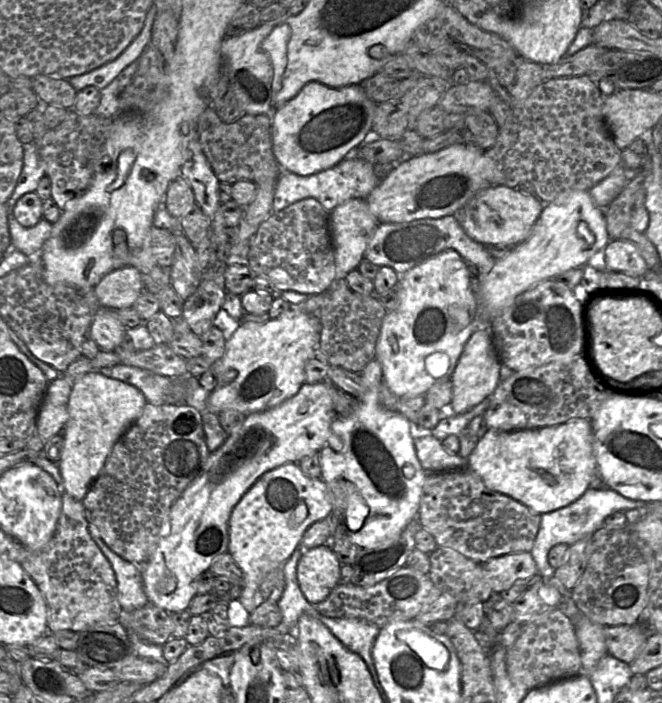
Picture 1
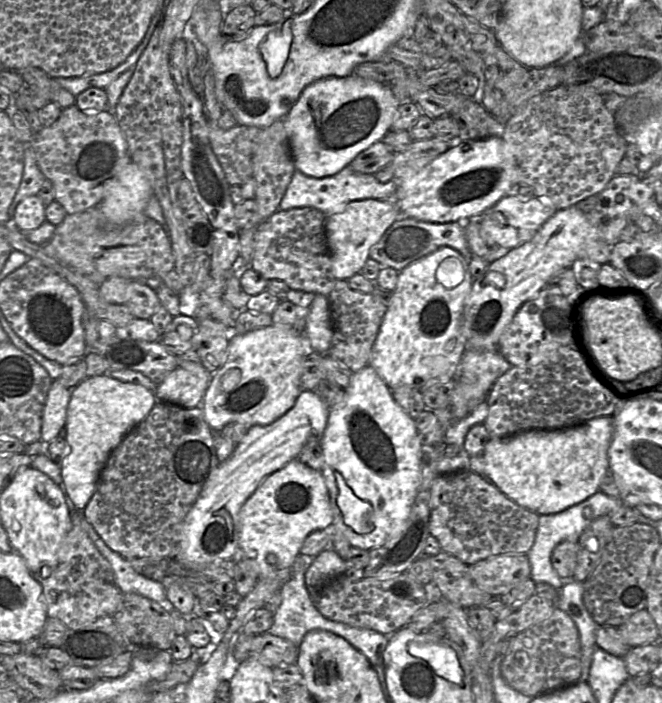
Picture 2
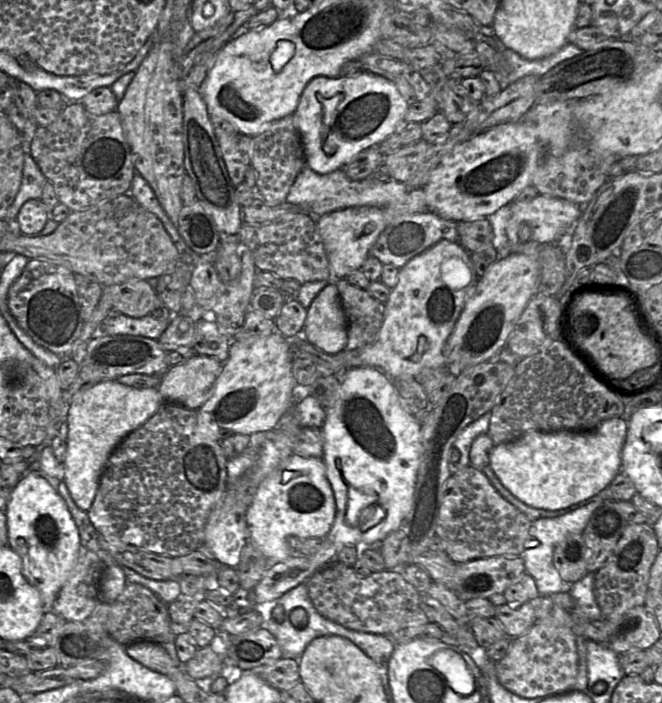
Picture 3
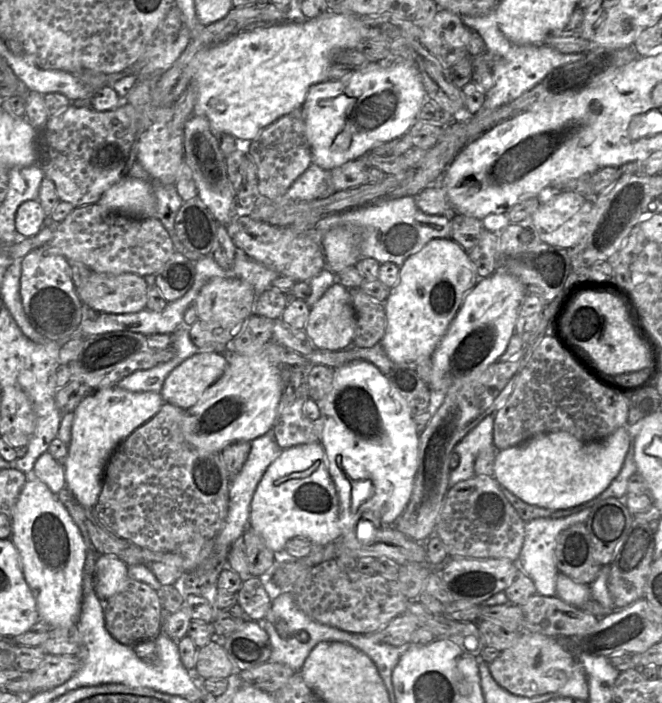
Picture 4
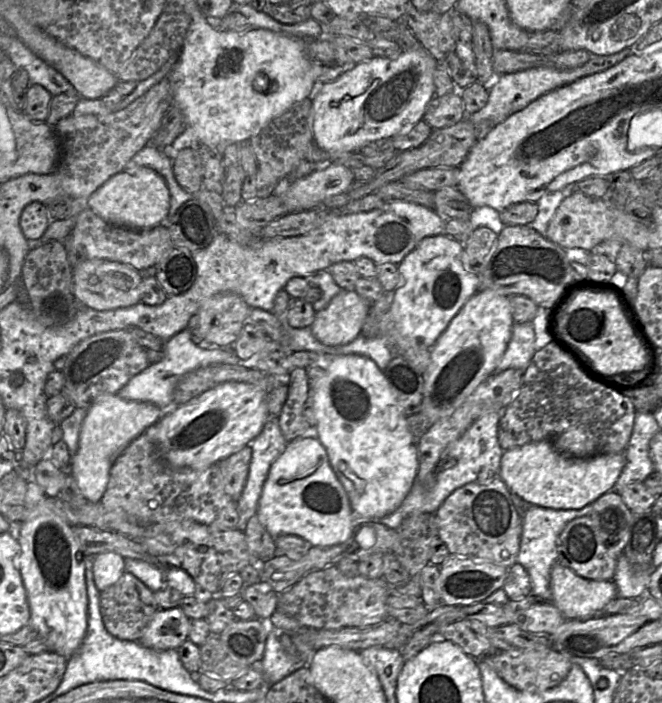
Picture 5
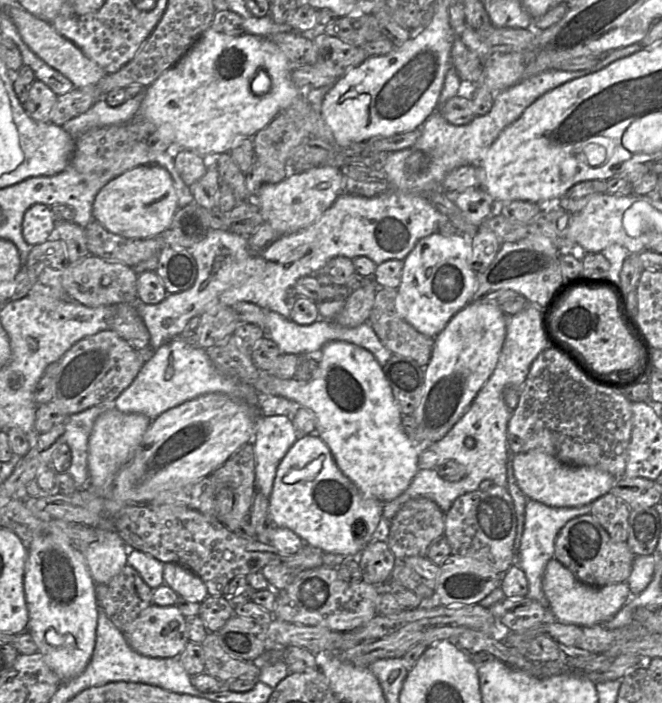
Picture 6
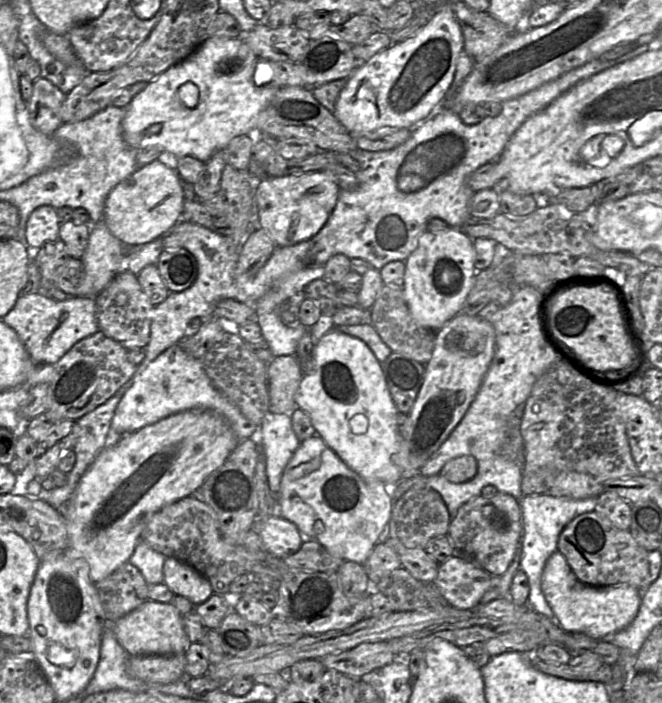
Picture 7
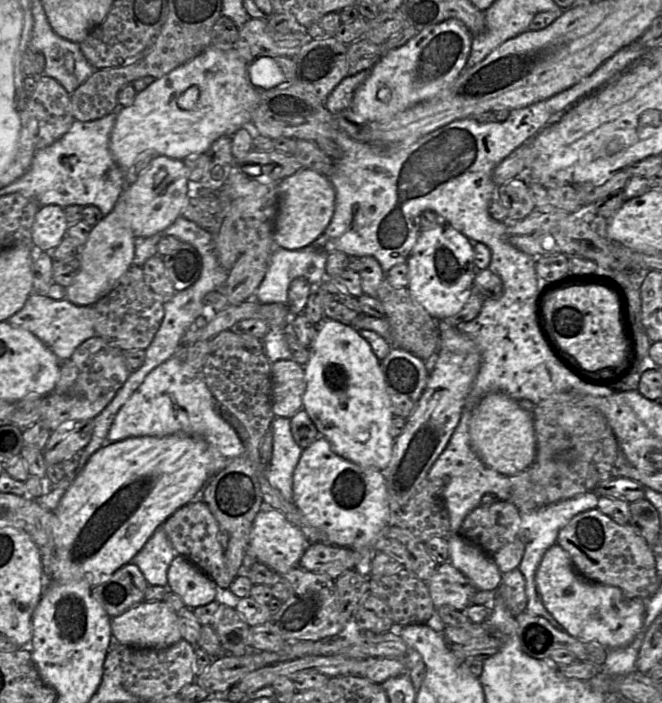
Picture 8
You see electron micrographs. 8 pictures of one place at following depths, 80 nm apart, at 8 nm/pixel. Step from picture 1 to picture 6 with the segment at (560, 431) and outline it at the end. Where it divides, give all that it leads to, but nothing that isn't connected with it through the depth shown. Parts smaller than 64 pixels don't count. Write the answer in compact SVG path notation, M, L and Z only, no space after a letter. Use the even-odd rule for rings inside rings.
M539 450L515 454L512 465L516 482L527 499L551 507L581 507L592 504L609 493L617 481L617 478L608 472L593 467L567 467L556 456Z

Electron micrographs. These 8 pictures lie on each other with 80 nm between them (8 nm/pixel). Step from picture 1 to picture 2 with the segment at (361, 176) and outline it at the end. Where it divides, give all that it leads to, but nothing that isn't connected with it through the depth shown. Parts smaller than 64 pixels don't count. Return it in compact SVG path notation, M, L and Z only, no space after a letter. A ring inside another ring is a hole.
M347 165L332 176L322 178L306 176L296 170L281 200L279 209L290 210L293 208L311 207L321 211L325 215L330 215L352 201L364 199L395 199L397 188L398 181L396 179L382 183L373 174L356 172L350 165Z

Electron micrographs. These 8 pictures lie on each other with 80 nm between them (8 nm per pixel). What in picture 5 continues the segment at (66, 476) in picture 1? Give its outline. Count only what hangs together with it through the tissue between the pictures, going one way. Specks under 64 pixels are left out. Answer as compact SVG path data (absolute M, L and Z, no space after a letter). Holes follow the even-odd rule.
M117 394L102 395L88 408L82 423L79 447L72 458L71 475L87 501L100 502L111 466L125 448L162 416L162 409L150 402L126 400Z

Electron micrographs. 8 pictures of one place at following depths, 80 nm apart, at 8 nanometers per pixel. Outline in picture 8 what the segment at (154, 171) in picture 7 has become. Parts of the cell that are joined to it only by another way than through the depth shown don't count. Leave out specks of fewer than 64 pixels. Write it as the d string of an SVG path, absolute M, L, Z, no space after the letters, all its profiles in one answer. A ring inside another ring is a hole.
M155 155L149 167L137 177L132 185L125 188L113 210L126 223L126 227L130 228L135 237L149 237L173 224L182 215L188 202L188 171L183 160Z

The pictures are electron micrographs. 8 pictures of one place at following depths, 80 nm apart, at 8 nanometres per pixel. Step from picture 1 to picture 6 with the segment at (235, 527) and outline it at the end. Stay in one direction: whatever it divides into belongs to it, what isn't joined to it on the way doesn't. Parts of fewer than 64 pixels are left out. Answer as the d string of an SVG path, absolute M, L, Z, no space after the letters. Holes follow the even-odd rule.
M317 435L299 436L277 467L269 499L273 525L288 528L323 552L356 556L374 540L383 503L364 496L338 468Z

